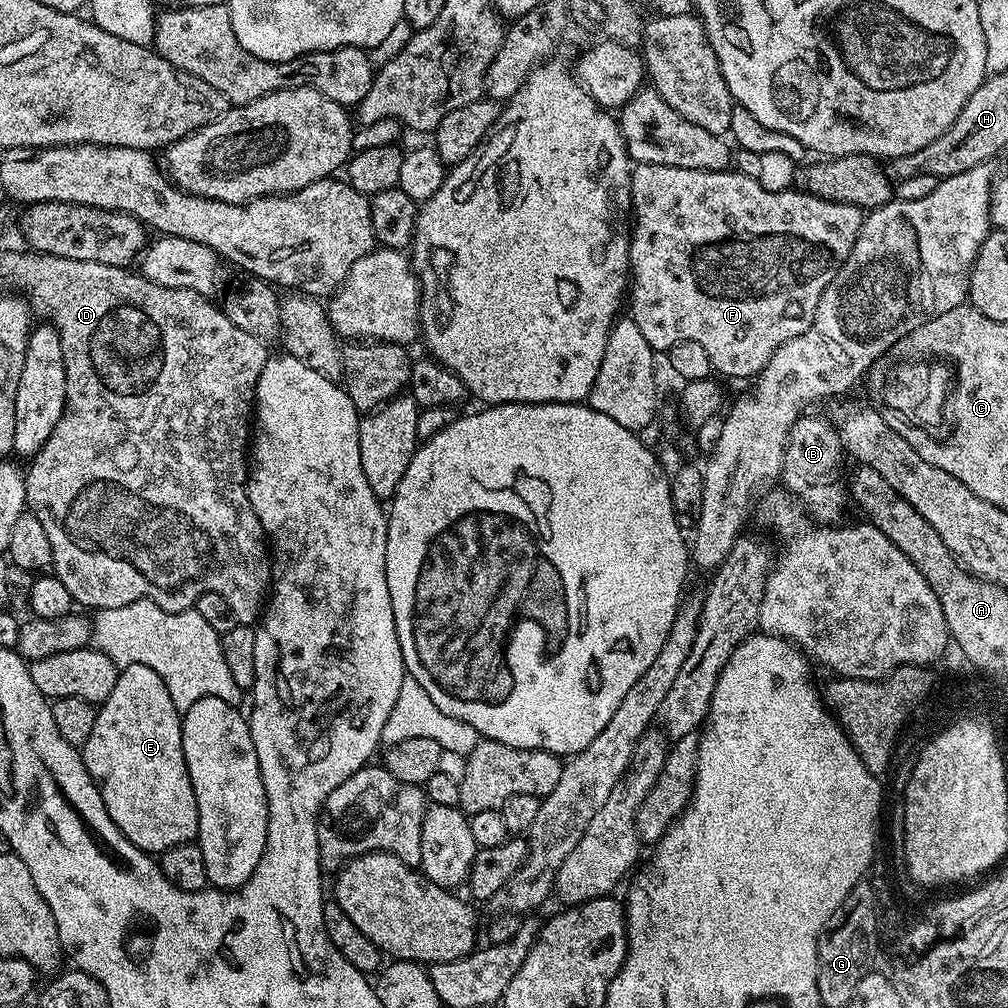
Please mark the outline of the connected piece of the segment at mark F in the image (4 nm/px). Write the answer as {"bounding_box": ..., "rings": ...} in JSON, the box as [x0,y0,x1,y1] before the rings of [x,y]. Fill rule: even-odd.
{"bounding_box":[628,164,865,378],"rings":[[[636,164],[632,169],[632,211],[634,223],[630,228],[628,242],[628,267],[630,269],[630,315],[638,322],[638,330],[650,342],[653,353],[664,354],[678,342],[699,342],[706,350],[712,363],[713,373],[724,376],[748,376],[755,378],[774,358],[774,354],[786,342],[798,338],[812,324],[818,310],[818,302],[830,282],[846,262],[854,242],[864,225],[865,213],[853,204],[843,204],[837,200],[823,200],[803,190],[775,192],[766,190],[747,171],[707,172],[706,170],[682,170],[678,166],[658,166],[657,164]]]}

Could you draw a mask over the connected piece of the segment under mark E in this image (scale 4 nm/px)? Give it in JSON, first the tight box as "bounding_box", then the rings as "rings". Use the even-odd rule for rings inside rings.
{"bounding_box":[82,664,198,854],"rings":[[[131,664],[119,669],[110,698],[97,707],[94,730],[82,749],[86,770],[98,786],[110,818],[127,840],[149,854],[165,852],[170,846],[193,843],[198,837],[198,802],[182,754],[181,719],[174,698],[170,698],[170,690],[166,690],[166,682],[162,682],[150,666]]]}

